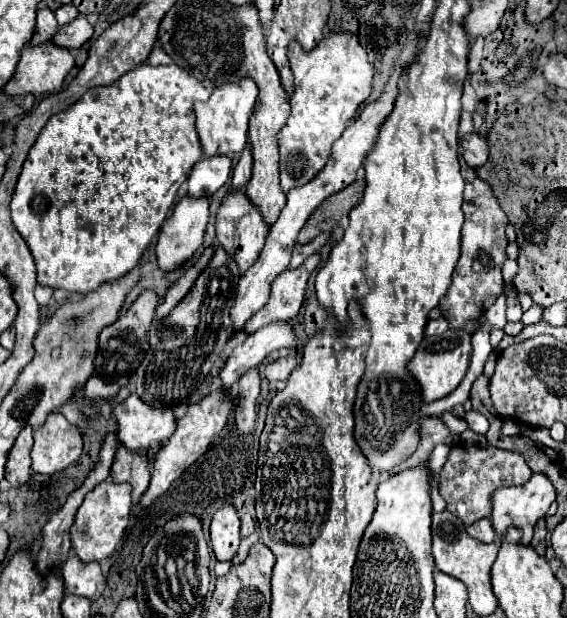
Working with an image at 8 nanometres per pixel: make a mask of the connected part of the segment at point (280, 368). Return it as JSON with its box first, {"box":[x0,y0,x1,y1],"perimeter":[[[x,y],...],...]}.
{"box":[265,355,295,381],"perimeter":[[[291,355],[279,357],[277,361],[273,361],[265,367],[265,377],[269,381],[285,381],[293,369],[295,369],[295,357],[291,357]]]}

